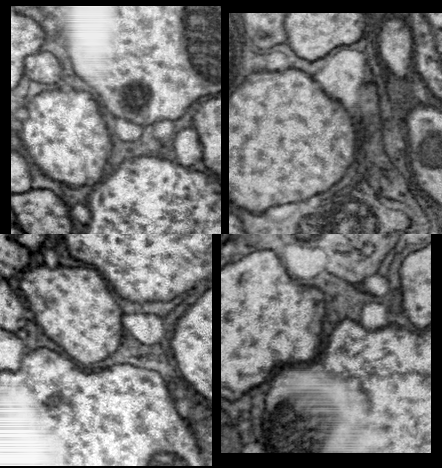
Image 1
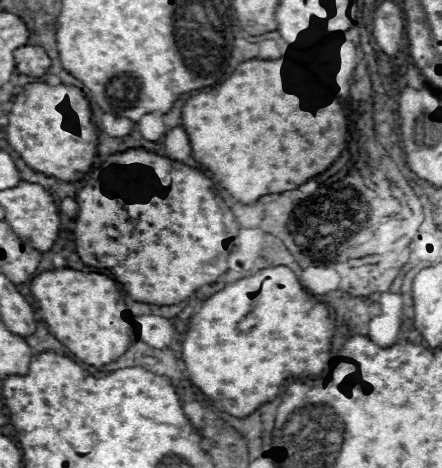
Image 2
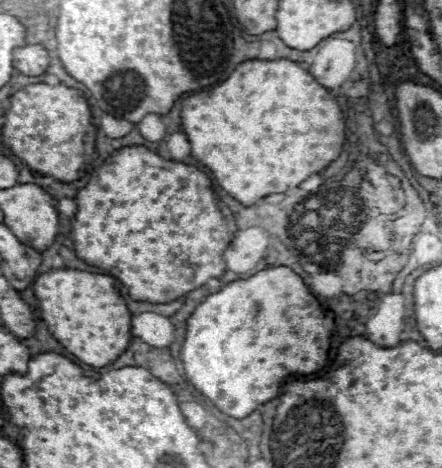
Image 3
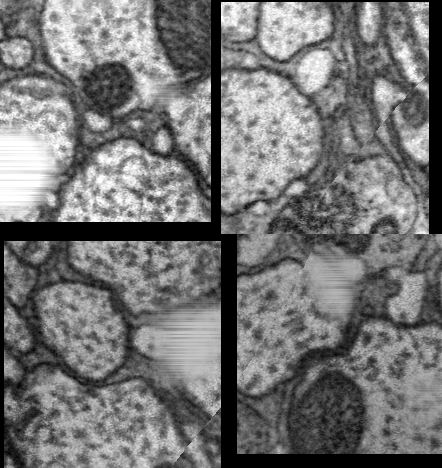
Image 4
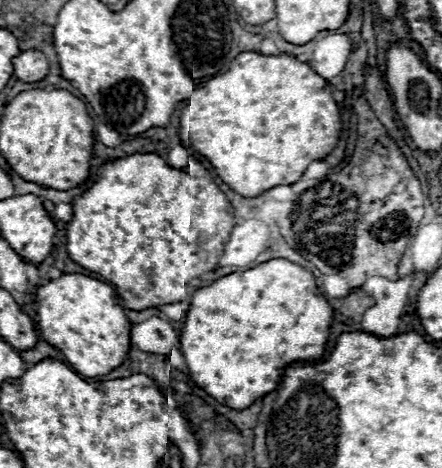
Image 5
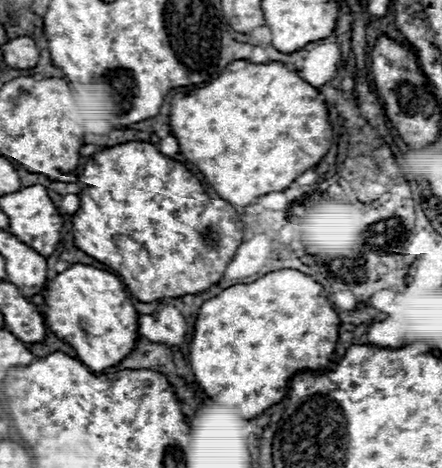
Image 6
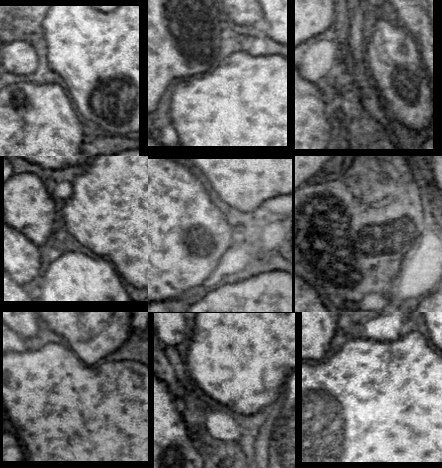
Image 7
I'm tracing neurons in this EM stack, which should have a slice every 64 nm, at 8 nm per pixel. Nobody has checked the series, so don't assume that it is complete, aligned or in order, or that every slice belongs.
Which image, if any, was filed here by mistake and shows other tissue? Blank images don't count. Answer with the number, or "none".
none

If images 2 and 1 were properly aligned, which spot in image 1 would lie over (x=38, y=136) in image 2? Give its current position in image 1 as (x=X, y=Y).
(x=49, y=142)

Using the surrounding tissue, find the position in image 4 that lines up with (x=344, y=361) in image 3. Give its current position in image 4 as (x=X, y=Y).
(x=365, y=340)

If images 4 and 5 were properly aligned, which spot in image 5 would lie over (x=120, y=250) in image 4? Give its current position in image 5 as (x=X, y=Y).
(x=122, y=246)

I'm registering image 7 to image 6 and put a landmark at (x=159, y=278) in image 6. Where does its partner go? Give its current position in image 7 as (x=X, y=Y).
(x=148, y=278)

